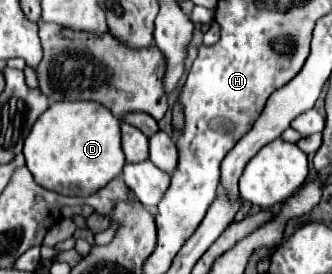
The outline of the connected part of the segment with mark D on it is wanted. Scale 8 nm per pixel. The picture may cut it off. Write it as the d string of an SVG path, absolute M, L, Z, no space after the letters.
M56 101L38 117L24 141L26 167L44 189L86 197L102 189L122 173L122 131L120 121L94 101Z

